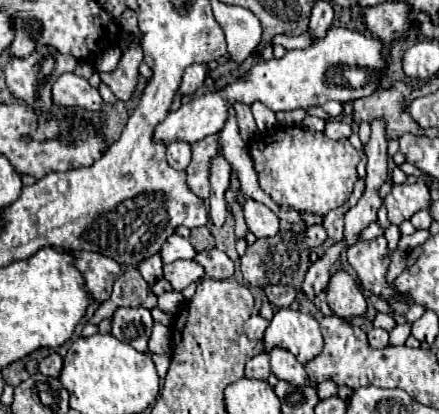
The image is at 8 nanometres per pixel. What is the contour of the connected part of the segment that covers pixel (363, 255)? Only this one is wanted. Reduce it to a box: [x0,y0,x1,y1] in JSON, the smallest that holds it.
[346,235,394,299]

